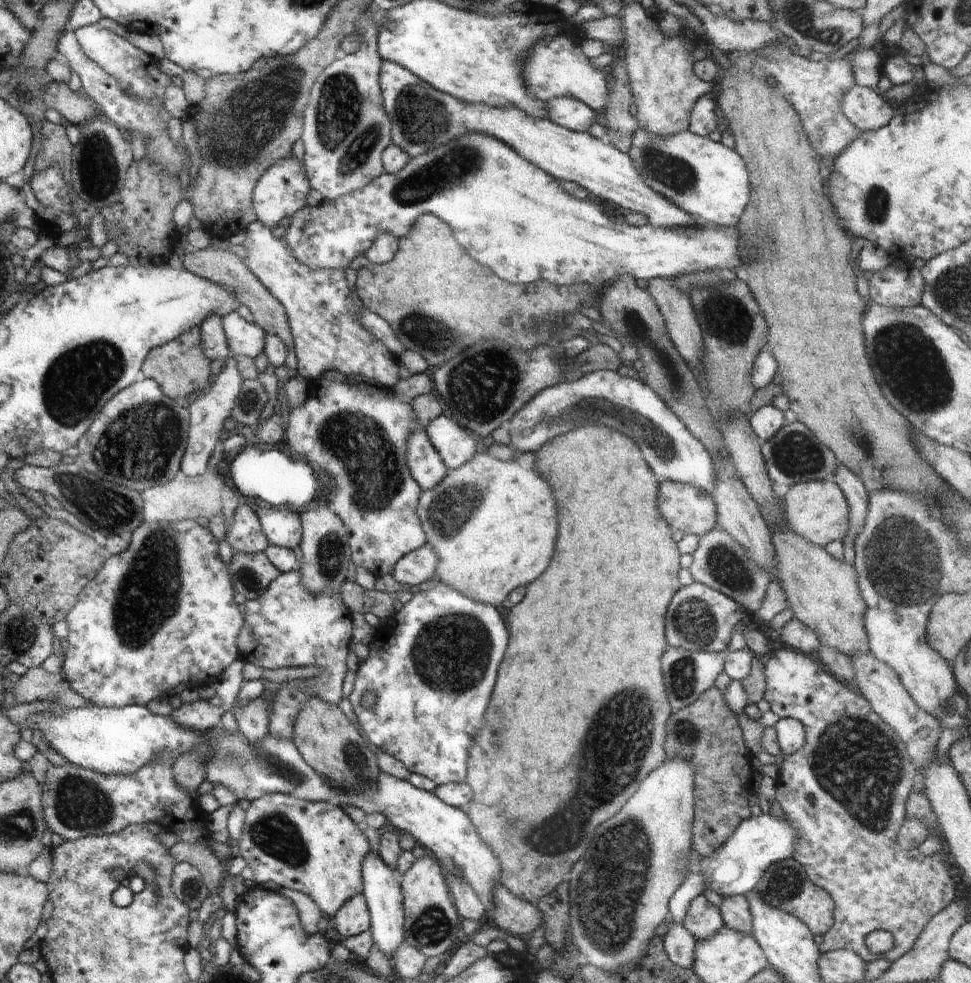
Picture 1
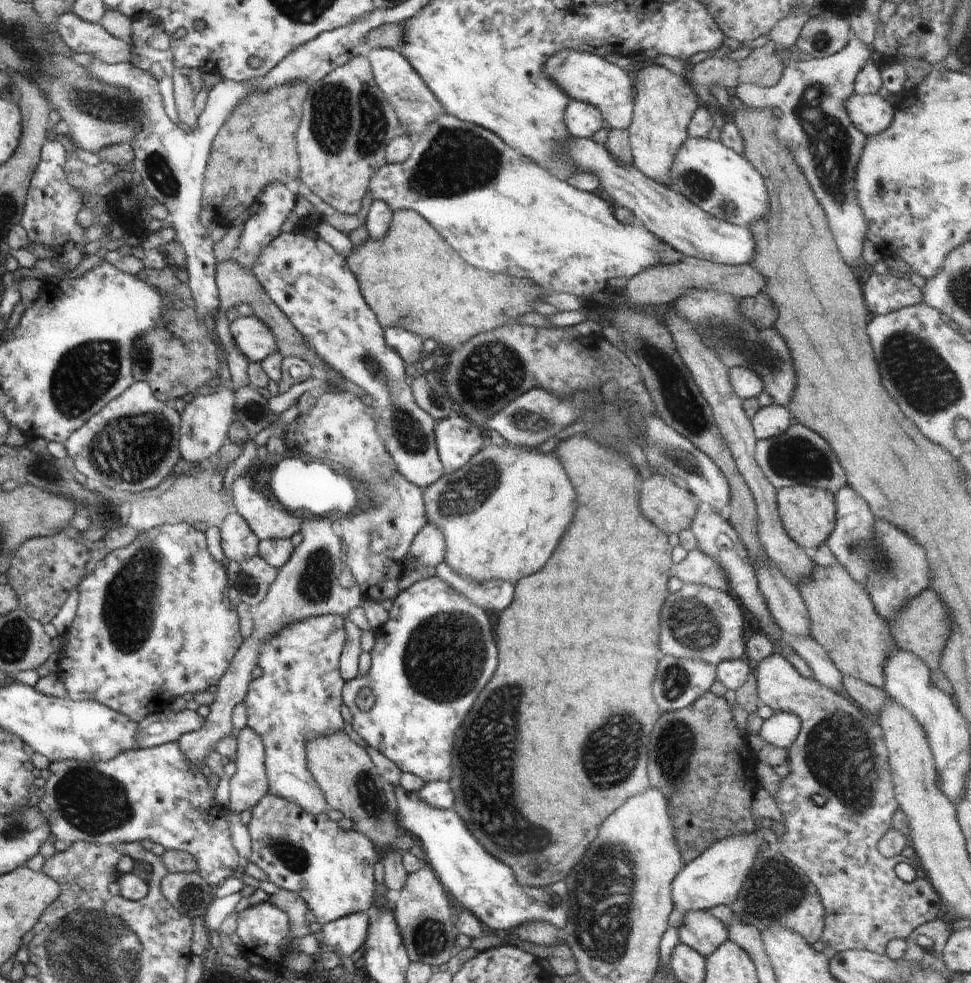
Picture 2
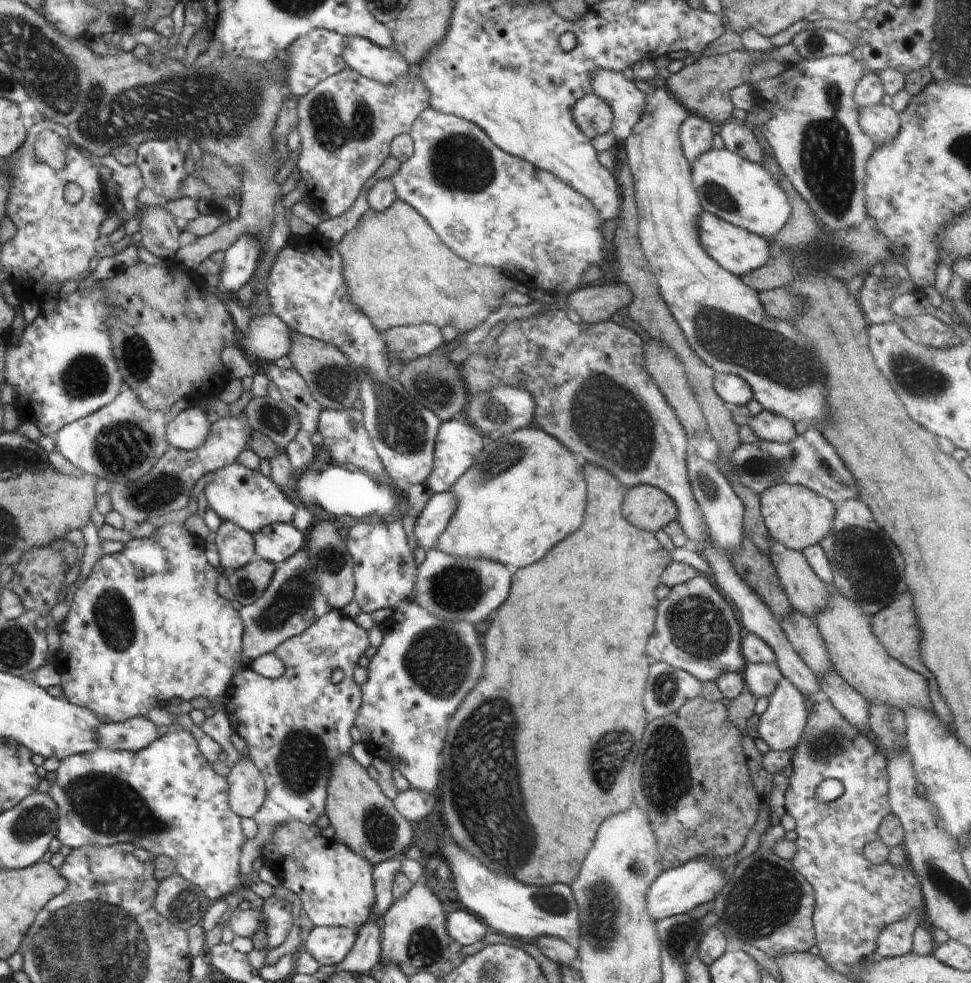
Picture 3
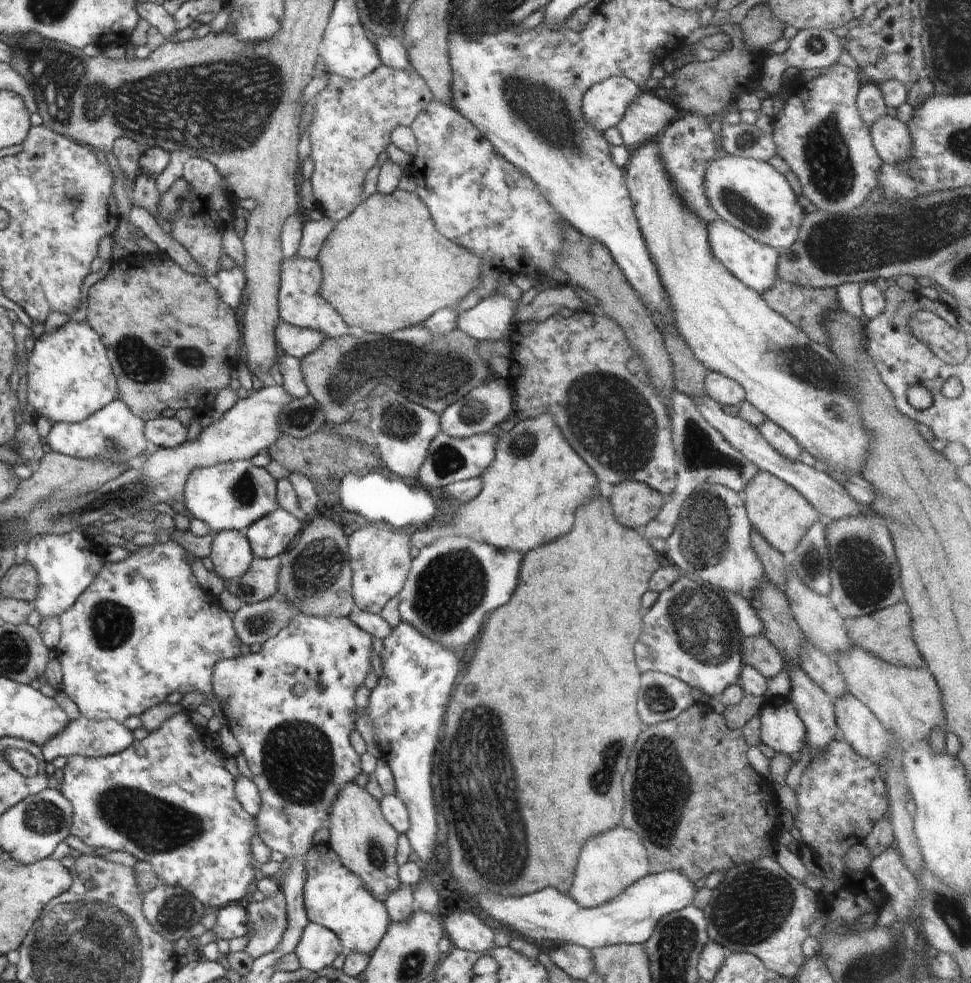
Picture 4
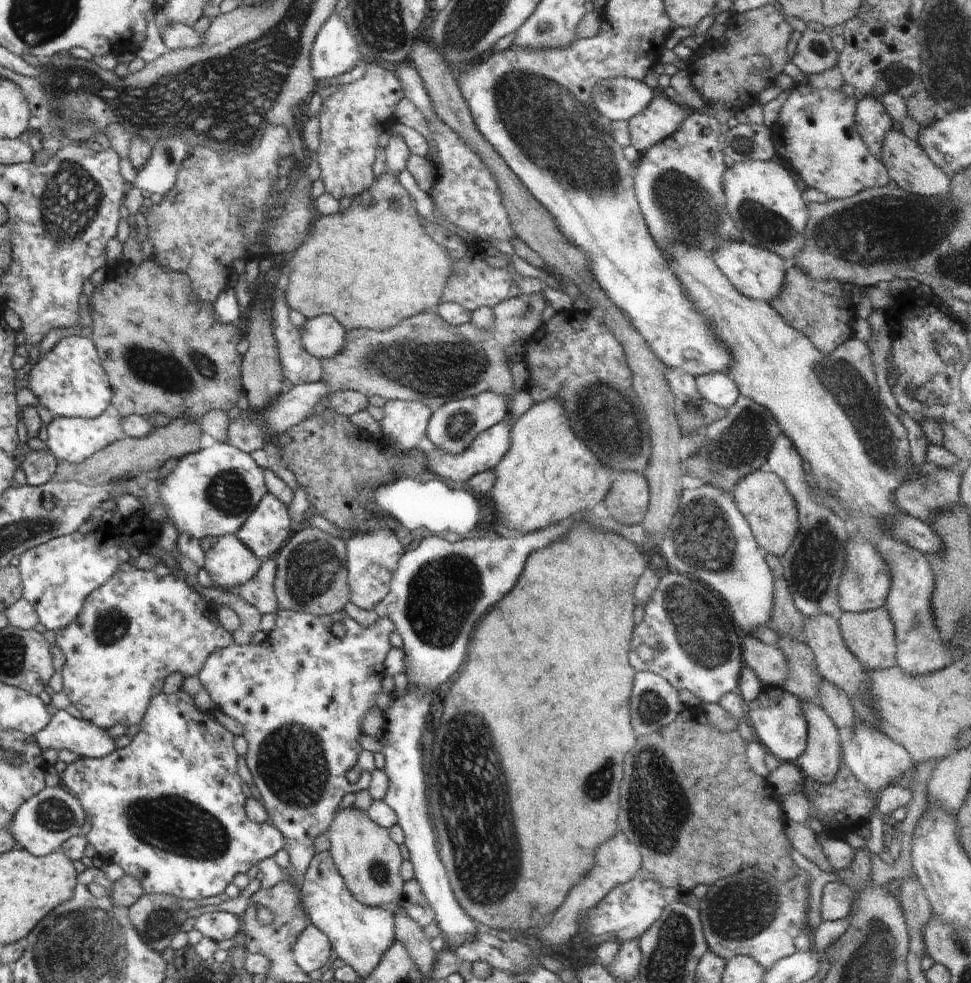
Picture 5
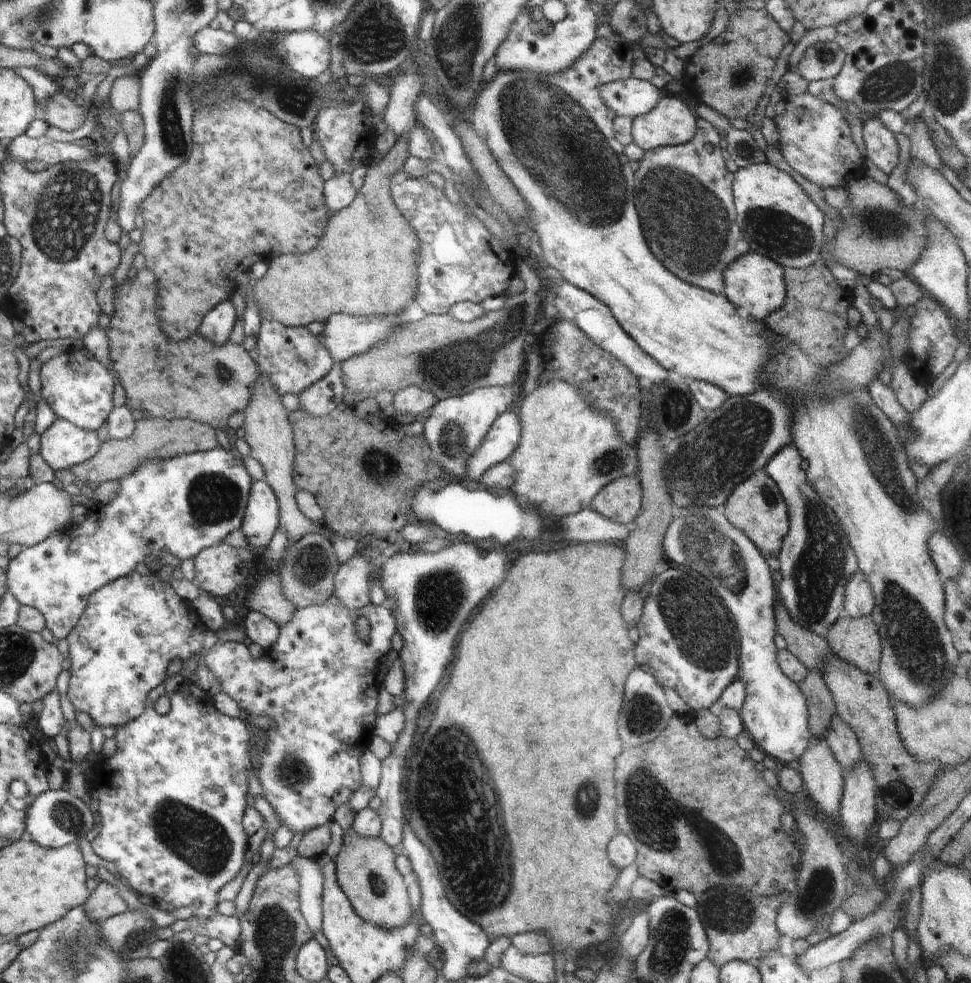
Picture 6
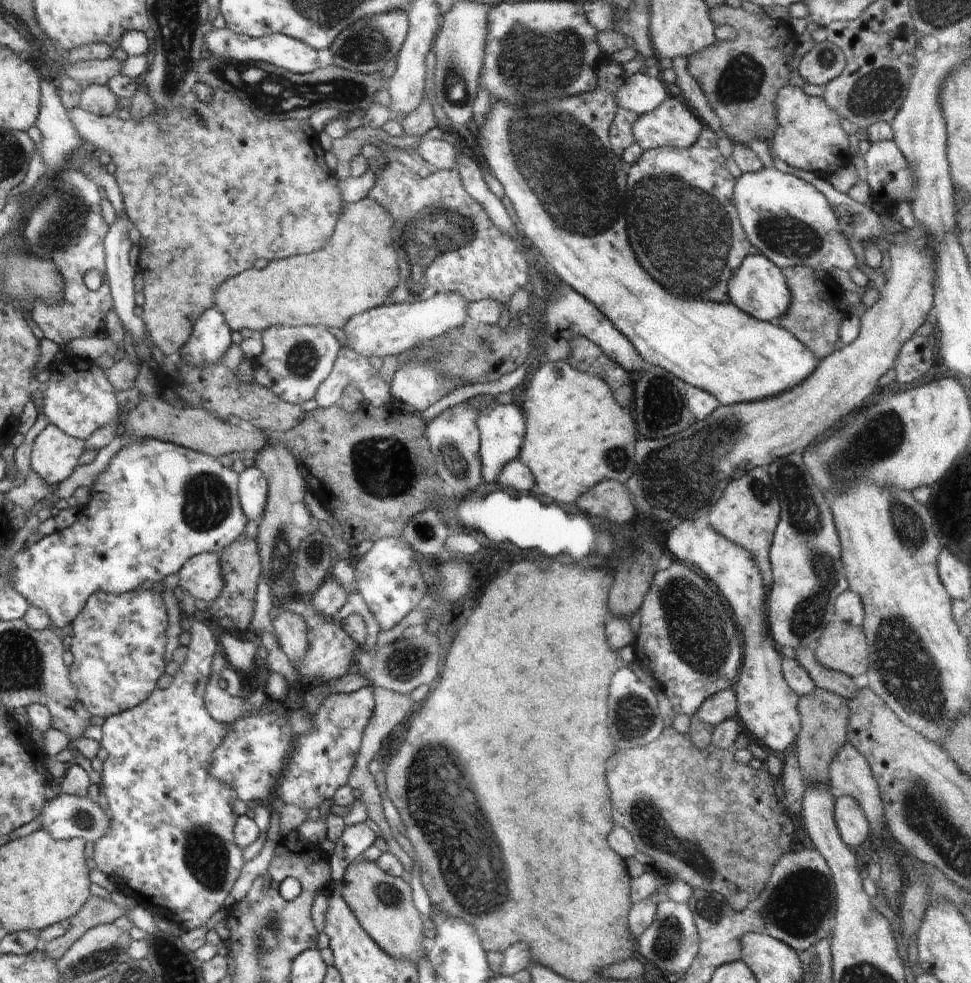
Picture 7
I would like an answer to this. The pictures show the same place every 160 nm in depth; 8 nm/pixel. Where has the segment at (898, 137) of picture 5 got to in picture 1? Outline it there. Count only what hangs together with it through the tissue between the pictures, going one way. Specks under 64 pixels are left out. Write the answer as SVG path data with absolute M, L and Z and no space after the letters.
M852 83L843 92L841 107L846 118L861 131L876 130L892 120L894 109L881 92Z

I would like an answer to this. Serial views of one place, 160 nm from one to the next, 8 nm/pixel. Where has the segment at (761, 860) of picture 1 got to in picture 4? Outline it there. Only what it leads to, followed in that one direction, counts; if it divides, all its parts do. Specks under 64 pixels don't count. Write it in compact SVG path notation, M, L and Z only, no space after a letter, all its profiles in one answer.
M662 871L649 873L612 902L593 909L579 907L569 894L560 892L556 887L544 887L520 896L480 892L482 896L478 896L478 902L496 922L506 926L510 932L522 934L530 940L572 943L592 951L597 948L603 950L606 945L644 945L663 916L692 904L699 886L684 873Z

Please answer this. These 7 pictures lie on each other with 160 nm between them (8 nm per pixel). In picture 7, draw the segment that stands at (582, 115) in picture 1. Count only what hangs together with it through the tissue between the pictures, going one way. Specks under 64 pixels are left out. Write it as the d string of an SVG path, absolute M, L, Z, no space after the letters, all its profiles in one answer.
M634 72L618 89L618 105L643 115L664 104L669 96L664 81Z

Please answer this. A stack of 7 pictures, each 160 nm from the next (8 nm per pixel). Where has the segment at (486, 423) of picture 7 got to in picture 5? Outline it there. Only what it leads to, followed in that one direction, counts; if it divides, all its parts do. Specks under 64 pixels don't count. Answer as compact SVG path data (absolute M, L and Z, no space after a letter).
M508 414L499 423L475 436L472 444L465 451L449 453L443 451L440 447L435 447L426 453L421 452L425 466L428 466L427 470L434 476L438 476L440 480L444 478L444 480L452 480L452 482L466 482L479 472L494 470L510 448L511 426L513 424L511 417Z

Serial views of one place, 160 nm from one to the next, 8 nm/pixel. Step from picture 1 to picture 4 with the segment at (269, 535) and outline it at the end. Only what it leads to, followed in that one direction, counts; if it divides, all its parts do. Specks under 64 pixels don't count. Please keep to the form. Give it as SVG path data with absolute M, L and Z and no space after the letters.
M228 461L211 467L196 467L185 484L184 506L189 514L208 524L212 534L230 529L243 531L257 520L280 509L277 480L250 461Z

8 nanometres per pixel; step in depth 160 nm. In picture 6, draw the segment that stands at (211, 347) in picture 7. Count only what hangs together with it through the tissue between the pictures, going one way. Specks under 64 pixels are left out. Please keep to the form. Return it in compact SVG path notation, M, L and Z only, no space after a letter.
M225 300L217 304L217 306L205 316L198 333L214 344L222 344L230 340L234 322L236 322L234 306L232 306L231 301Z

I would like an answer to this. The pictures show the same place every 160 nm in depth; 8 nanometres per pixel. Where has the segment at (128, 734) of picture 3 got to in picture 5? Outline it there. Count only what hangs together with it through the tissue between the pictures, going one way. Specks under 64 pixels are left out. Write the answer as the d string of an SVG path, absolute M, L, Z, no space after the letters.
M54 710L52 720L42 731L35 735L36 742L41 749L54 748L54 750L68 749L79 754L80 757L101 759L116 750L116 737L109 733L109 729L102 728L92 721L72 717L67 711Z

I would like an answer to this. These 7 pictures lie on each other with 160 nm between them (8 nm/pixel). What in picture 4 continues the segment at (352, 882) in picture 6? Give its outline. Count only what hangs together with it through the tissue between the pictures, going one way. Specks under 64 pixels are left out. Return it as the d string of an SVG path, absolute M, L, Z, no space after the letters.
M355 781L347 782L336 795L328 815L328 844L339 856L341 863L363 880L365 887L384 902L386 897L401 884L395 861L399 832L385 819L380 801L366 787Z

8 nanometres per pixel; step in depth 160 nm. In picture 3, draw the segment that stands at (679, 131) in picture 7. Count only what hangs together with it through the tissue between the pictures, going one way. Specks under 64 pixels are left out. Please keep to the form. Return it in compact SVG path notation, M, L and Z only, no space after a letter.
M596 69L591 76L591 87L610 106L614 114L610 130L621 145L645 111L646 94L636 88L635 80L610 69Z

